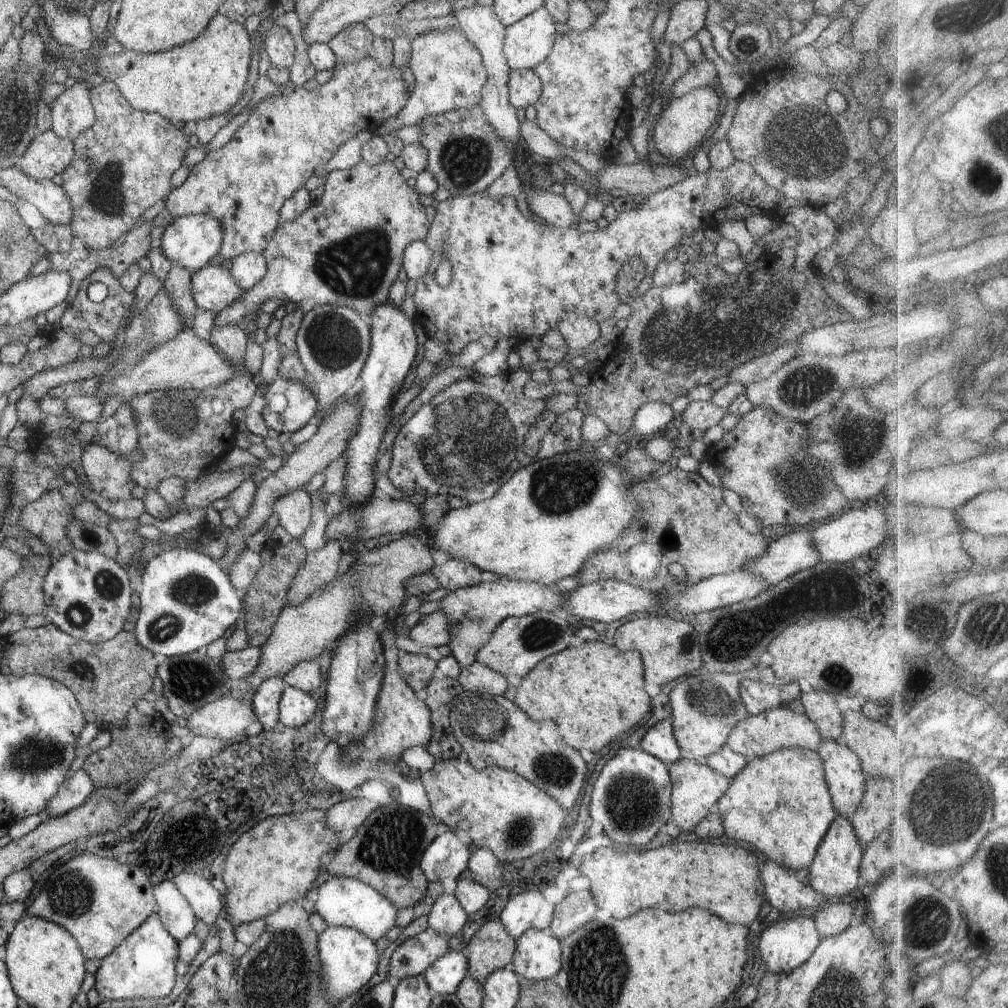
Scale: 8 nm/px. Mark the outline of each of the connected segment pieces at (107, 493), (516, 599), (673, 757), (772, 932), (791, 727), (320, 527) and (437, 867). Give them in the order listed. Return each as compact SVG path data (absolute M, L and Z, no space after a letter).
M88 444L82 452L80 460L82 468L86 472L86 477L93 491L100 494L103 498L109 500L124 500L124 498L133 498L132 489L136 484L130 478L132 462L128 456L120 456L98 444Z
M505 577L450 592L441 599L440 611L448 616L448 622L452 624L448 642L452 656L458 660L461 670L470 668L474 662L477 662L476 654L480 646L484 646L492 638L496 626L499 626L502 620L508 616L520 617L539 611L559 613L566 595L552 585L544 586L542 582L509 580Z
M668 718L658 722L656 726L652 726L644 734L640 747L644 752L648 752L651 756L664 762L666 766L682 759L680 748L674 737L672 724Z
M812 914L783 915L780 922L772 924L770 928L766 928L760 934L758 950L760 950L762 960L768 967L769 972L774 974L790 974L792 970L802 966L814 954L814 950L820 942L821 936L818 934L818 930L816 930Z
M780 707L756 716L749 715L748 718L740 720L730 732L726 745L733 752L744 756L748 762L788 748L817 751L822 746L822 742L823 739L816 724L811 722L805 714L796 714L788 707Z
M322 487L311 495L311 522L308 528L306 528L304 535L299 539L300 544L304 546L307 552L323 548L324 544L326 544L325 531L328 522L331 520L325 512L327 499L328 497L324 496L324 492L322 492Z
M451 831L438 835L421 858L420 869L430 882L458 878L467 869L472 847L466 846Z

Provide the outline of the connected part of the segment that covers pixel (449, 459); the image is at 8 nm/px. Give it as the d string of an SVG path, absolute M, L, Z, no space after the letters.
M509 369L494 377L474 373L436 394L430 402L420 406L420 410L400 426L398 436L391 447L392 464L386 475L388 480L408 496L419 494L425 498L443 495L448 498L459 498L461 503L470 505L493 498L496 492L510 480L513 473L524 466L556 454L590 446L580 436L585 415L577 408L557 414L554 425L550 426L549 433L542 438L539 450L534 457L530 458L523 453L524 438L528 430L536 424L542 412L547 410L545 399L528 399L523 394L524 386L529 380L530 372L525 369L519 369L516 372Z

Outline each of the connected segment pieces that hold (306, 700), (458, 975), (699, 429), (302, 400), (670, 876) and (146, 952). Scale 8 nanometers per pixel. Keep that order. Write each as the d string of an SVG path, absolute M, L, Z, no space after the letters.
M287 686L279 701L279 723L302 726L317 713L317 701L308 692Z
M449 950L436 960L423 976L434 994L454 994L467 973L468 962L464 952Z
M690 402L684 412L682 420L695 434L703 434L706 430L719 425L720 420L728 414L727 408L720 408L712 402Z
M278 377L274 385L264 390L266 404L262 418L271 433L292 434L311 424L319 409L315 394L306 383L296 383Z
M700 840L680 843L674 841L648 852L630 852L630 854L626 854L626 849L600 848L582 860L582 872L590 880L594 902L598 902L600 908L612 912L612 916L619 918L618 920L628 918L646 908L678 913L686 908L699 907L725 922L746 927L750 927L759 916L762 903L766 900L759 869L758 858L754 853L729 841Z
M154 913L100 962L94 989L102 998L114 1001L168 997L177 982L178 960L178 941L166 932Z

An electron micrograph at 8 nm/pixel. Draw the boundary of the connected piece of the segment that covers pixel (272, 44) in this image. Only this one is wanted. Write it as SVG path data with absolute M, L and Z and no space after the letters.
M274 25L266 35L266 52L271 64L277 68L290 69L294 62L295 43L286 28Z

